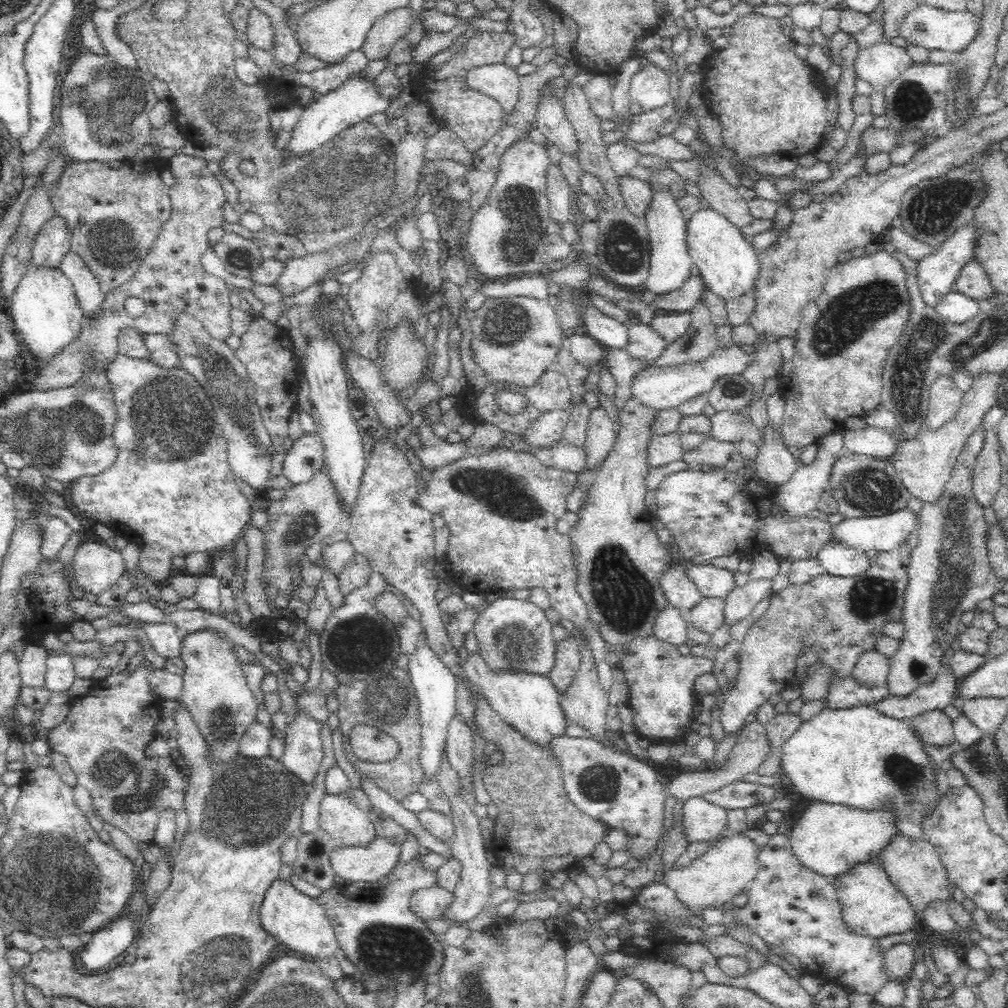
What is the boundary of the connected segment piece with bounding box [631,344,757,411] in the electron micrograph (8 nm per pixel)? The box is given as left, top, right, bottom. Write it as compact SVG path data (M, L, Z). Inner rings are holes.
M733 344L730 348L718 347L706 360L671 366L646 366L632 380L632 395L638 398L640 404L659 411L679 408L680 404L694 396L708 395L718 380L726 376L740 376L748 371L757 362L755 351Z

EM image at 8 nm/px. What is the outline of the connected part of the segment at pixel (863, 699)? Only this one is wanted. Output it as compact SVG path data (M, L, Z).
M844 677L833 683L829 694L829 708L850 708L860 704L874 704L886 699L890 692L886 684L880 684L874 689L859 684L854 677Z

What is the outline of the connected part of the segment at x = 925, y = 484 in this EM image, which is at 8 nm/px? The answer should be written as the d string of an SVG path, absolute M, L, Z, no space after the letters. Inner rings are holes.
M1002 371L985 372L974 376L973 385L966 393L963 393L961 407L950 422L946 422L938 430L930 430L923 427L915 440L903 443L894 456L893 467L900 475L904 488L909 490L911 496L920 499L922 502L934 502L944 490L945 484L949 481L953 466L958 460L966 437L970 436L974 429L982 424L986 412L996 406L998 386L1000 386Z

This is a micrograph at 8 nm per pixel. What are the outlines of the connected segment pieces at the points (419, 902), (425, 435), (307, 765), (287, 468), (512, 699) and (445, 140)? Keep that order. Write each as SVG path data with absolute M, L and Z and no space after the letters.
M440 883L415 890L409 898L409 907L422 920L441 918L442 911L453 901L452 891Z
M426 417L419 426L419 433L422 450L418 456L420 456L420 460L422 460L420 464L427 471L427 474L442 470L450 463L466 456L464 440L454 444L438 438Z
M298 716L296 720L289 718L284 740L280 761L302 784L310 787L324 758L319 724L305 716Z
M305 432L285 453L281 474L288 478L289 484L306 482L325 465L325 458L321 436L317 432Z
M478 651L467 657L463 668L466 678L482 693L490 709L528 742L552 753L554 740L566 736L569 720L561 706L561 695L549 677L527 675L525 672L502 672L495 675L487 668Z
M440 127L438 129L434 136L426 139L424 161L450 159L472 171L475 168L473 154L462 147L454 133Z

